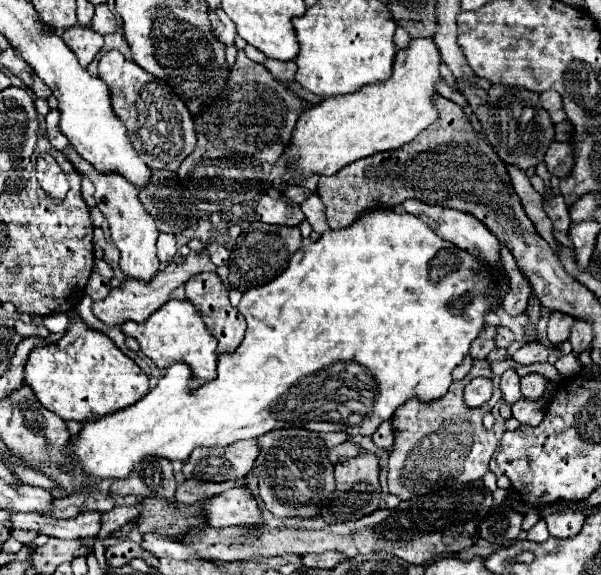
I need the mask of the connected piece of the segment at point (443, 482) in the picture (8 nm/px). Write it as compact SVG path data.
M474 360L472 370L460 380L452 382L448 394L430 404L420 404L418 400L408 400L392 416L394 430L394 450L388 462L388 492L400 500L410 500L412 494L422 496L426 492L436 492L454 482L474 482L488 472L490 458L498 446L494 432L484 430L482 416L494 408L500 394L494 394L480 408L468 408L464 404L464 386L478 378L490 376L484 368L484 360Z

